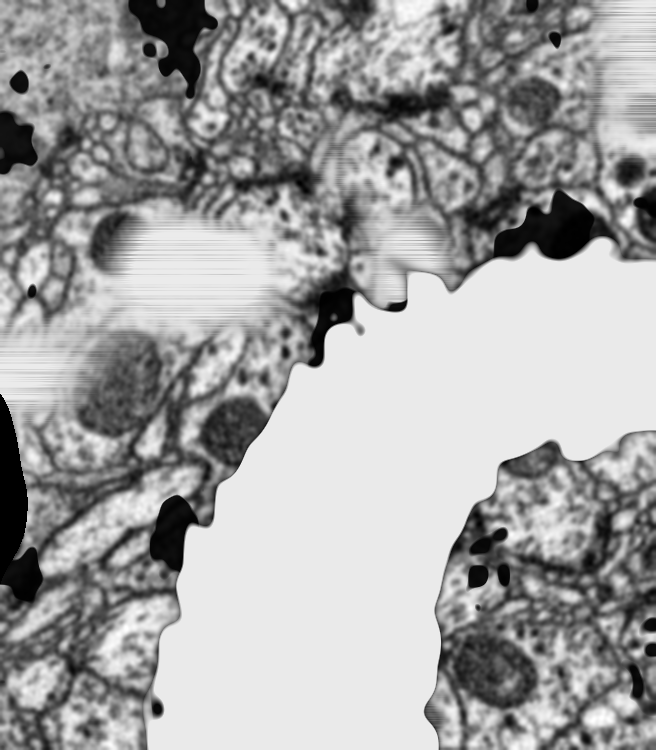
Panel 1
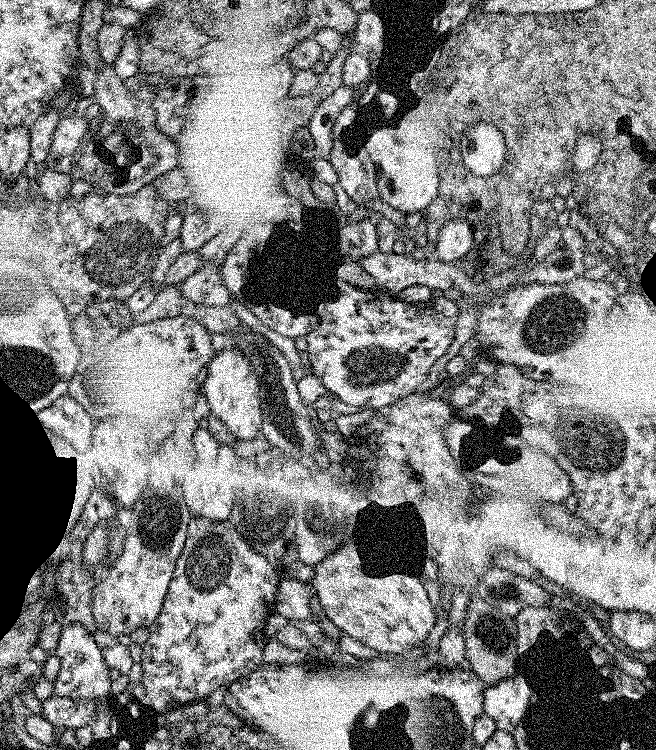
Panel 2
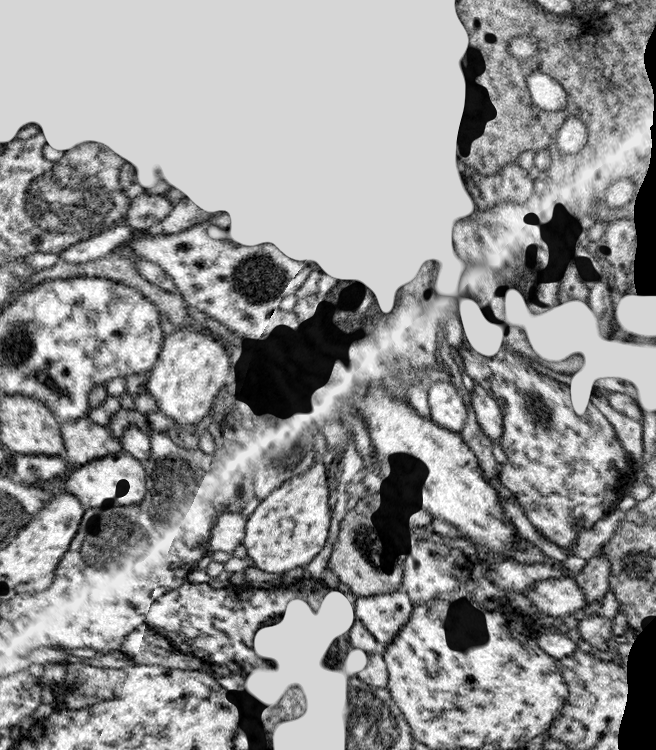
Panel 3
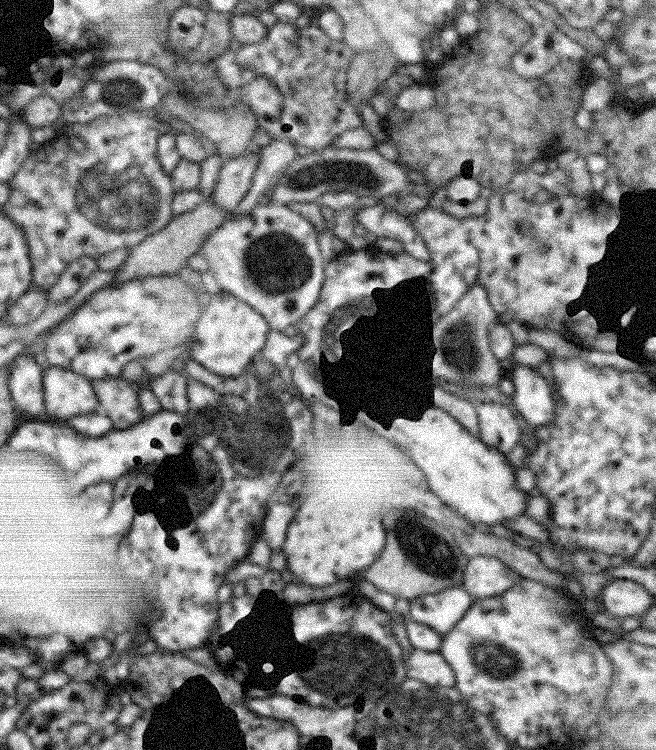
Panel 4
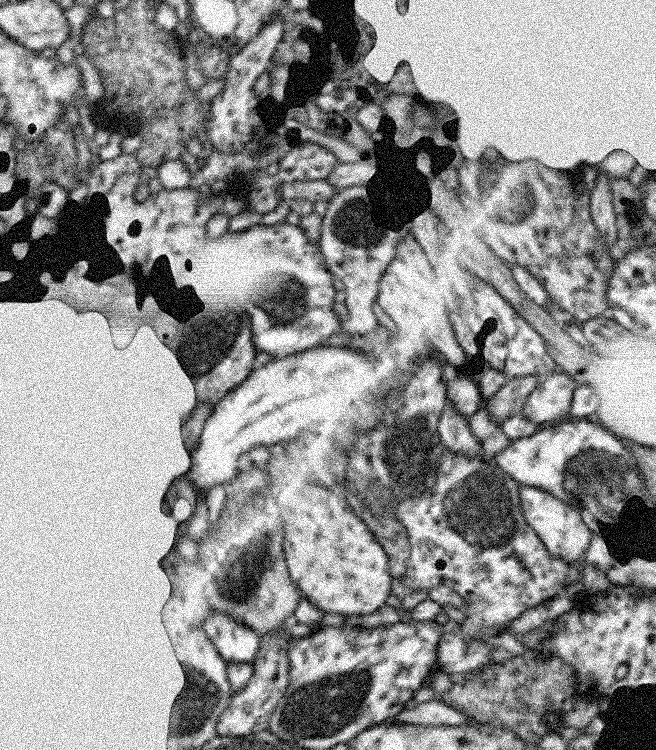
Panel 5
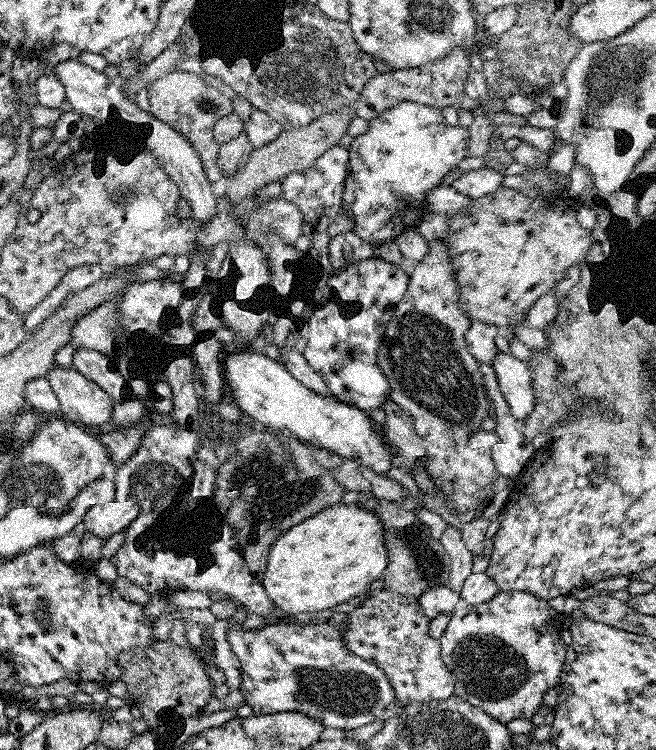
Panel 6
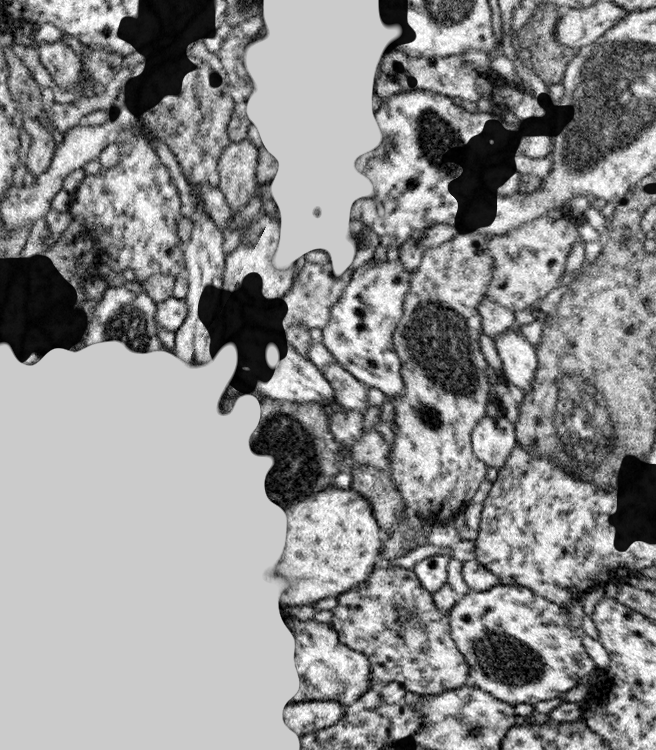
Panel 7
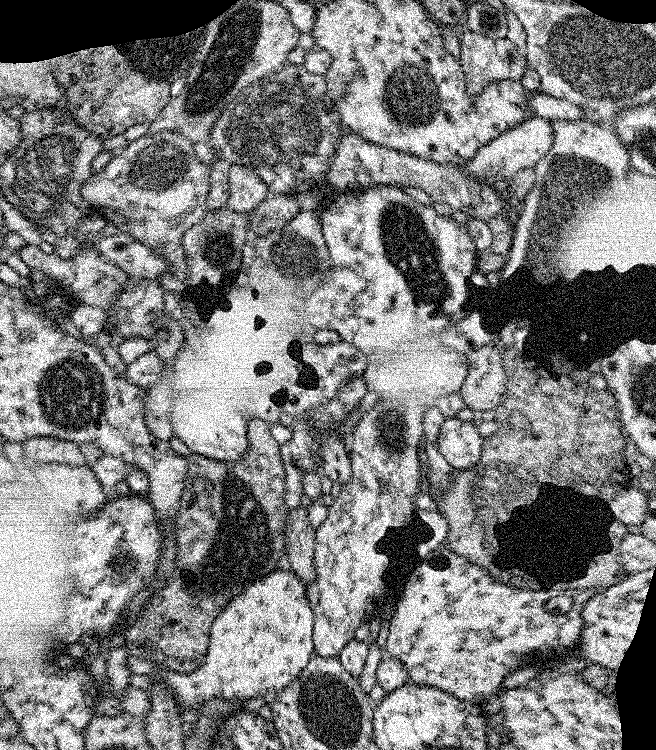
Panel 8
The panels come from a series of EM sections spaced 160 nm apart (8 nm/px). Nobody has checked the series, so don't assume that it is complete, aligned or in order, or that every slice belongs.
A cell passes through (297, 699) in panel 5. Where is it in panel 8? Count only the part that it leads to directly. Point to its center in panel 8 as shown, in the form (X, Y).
(250, 749)

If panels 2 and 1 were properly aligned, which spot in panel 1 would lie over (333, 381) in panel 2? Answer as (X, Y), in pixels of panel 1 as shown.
(328, 285)

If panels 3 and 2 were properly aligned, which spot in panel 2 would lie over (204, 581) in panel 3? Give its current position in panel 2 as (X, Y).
(281, 656)

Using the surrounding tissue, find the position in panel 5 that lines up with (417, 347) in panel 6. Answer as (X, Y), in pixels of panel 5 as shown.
(215, 315)

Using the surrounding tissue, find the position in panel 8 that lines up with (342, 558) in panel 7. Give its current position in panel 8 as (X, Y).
(286, 645)

